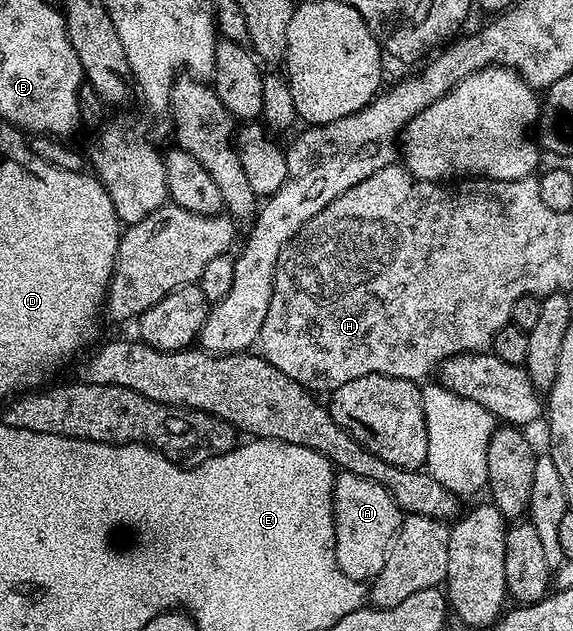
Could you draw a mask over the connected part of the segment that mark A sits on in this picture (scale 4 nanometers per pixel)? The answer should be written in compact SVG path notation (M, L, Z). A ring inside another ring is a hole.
M349 471L337 474L334 489L335 560L346 577L366 583L385 565L388 550L403 522L403 512L376 481Z

